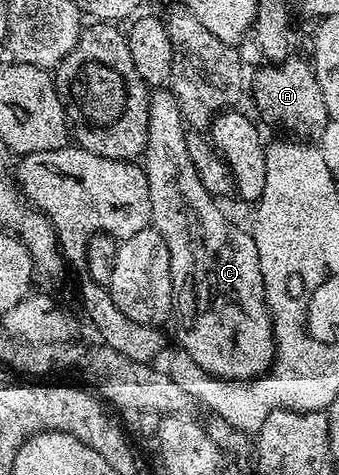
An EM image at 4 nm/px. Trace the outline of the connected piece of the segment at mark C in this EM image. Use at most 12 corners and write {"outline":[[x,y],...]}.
{"outline":[[171,90],[144,168],[185,356],[248,381],[274,364],[256,243],[197,177]]}

